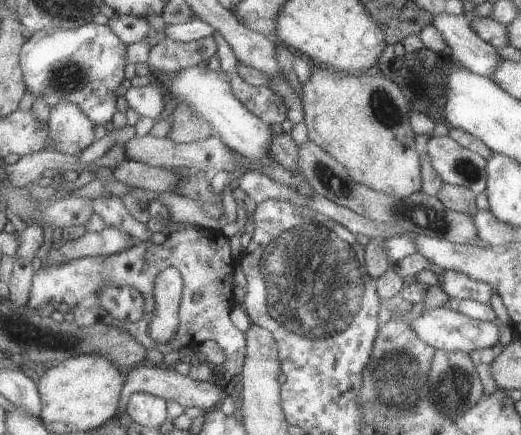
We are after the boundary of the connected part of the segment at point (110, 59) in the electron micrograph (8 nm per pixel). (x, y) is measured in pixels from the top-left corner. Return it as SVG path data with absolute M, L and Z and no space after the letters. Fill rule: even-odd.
M88 23L87 25L81 26L77 29L66 29L59 26L52 26L50 28L42 29L41 31L35 32L27 43L24 45L24 49L21 52L21 65L24 70L25 80L27 82L27 90L31 92L37 98L42 98L42 100L48 104L50 108L53 106L57 106L57 104L65 104L65 102L71 102L71 104L77 104L95 125L102 125L107 128L110 127L111 120L113 120L113 116L115 116L115 112L117 112L117 98L119 98L119 88L121 88L121 84L123 84L123 80L125 80L125 68L127 68L128 59L127 54L129 52L129 45L125 45L123 40L111 30L111 26L104 25L101 26L99 24Z

